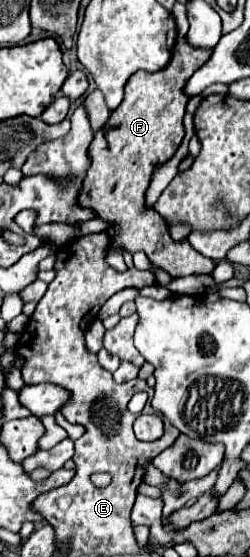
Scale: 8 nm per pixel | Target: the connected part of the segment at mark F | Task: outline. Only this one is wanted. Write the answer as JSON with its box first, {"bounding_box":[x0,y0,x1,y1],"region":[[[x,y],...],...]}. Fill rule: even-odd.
{"bounding_box":[79,39,215,277],"region":[[[179,39],[173,59],[165,69],[157,73],[139,71],[129,77],[121,105],[111,111],[107,127],[101,127],[91,141],[91,147],[87,151],[91,167],[87,169],[79,191],[79,207],[95,211],[99,219],[109,223],[107,233],[111,239],[111,249],[129,253],[143,251],[153,267],[167,271],[171,277],[187,277],[193,273],[211,275],[215,267],[213,261],[195,251],[187,239],[171,239],[167,221],[145,203],[145,193],[149,189],[153,171],[175,155],[185,137],[183,115],[189,97],[183,93],[183,85],[209,55],[211,51],[195,49],[187,45],[185,39]],[[157,241],[163,241],[161,251],[155,247]]]}

